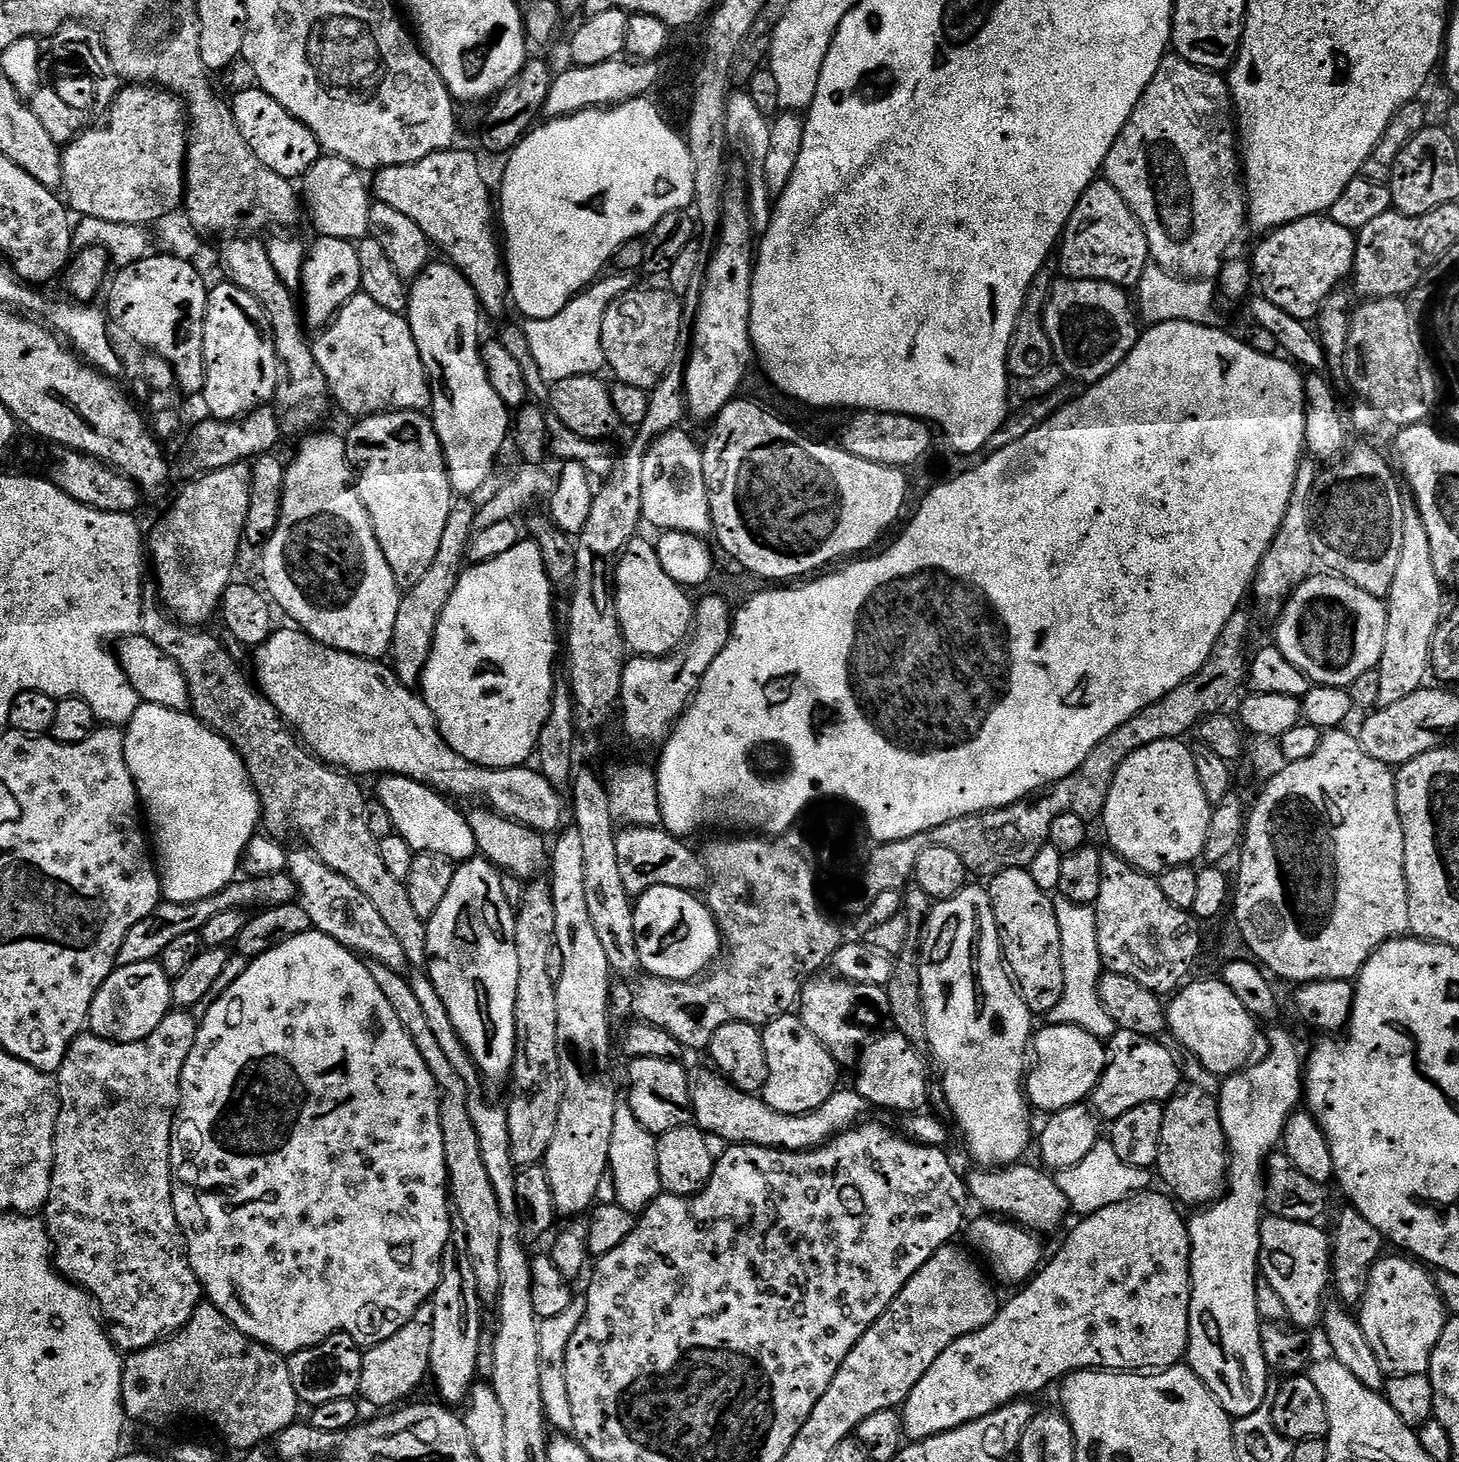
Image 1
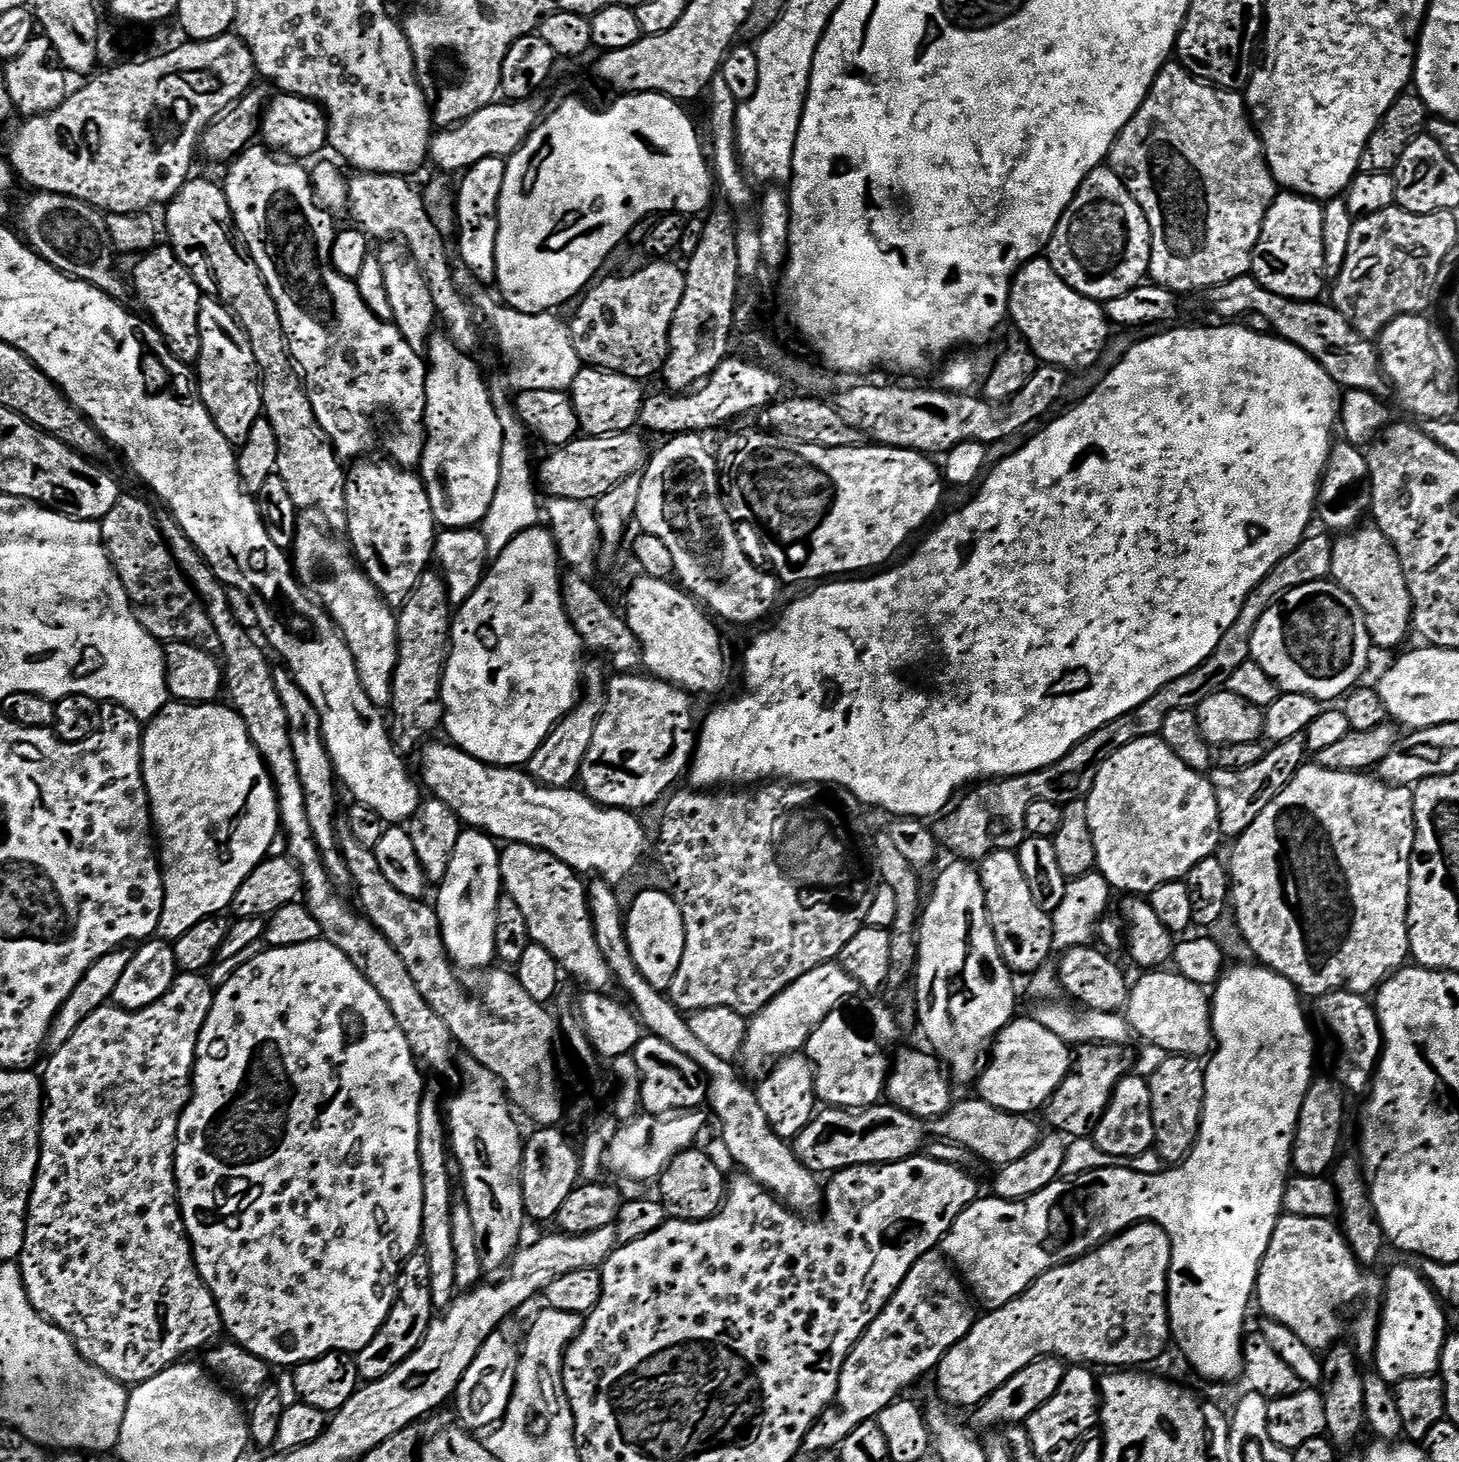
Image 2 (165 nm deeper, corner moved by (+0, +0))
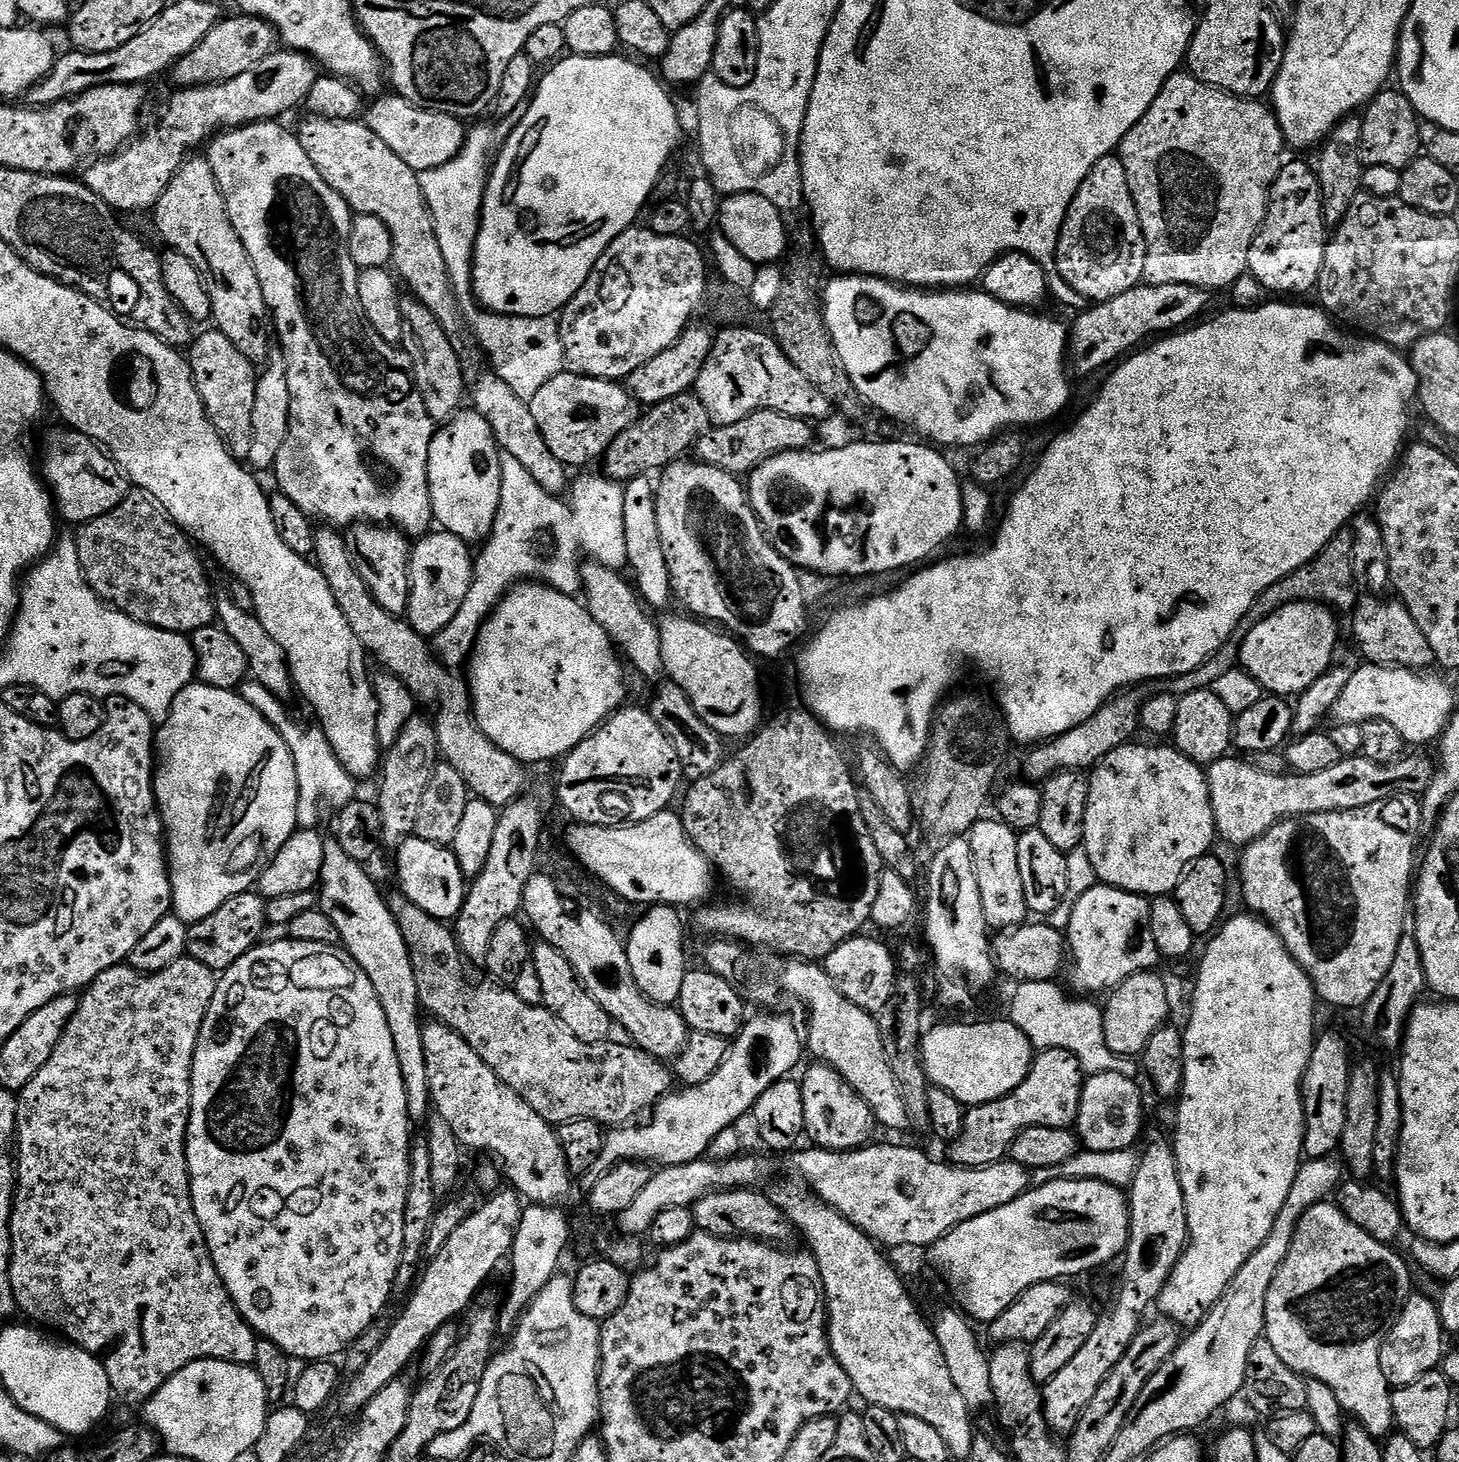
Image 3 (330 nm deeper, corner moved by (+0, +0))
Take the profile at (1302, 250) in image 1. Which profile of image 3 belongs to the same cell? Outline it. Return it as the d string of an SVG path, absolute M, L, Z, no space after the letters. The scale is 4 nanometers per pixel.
M1289 159L1283 165L1278 178L1272 184L1272 195L1268 201L1268 213L1264 225L1250 246L1248 272L1258 280L1269 293L1272 292L1308 292L1317 287L1324 265L1324 245L1326 243L1326 225L1322 214L1322 198L1316 177L1315 167L1311 163Z

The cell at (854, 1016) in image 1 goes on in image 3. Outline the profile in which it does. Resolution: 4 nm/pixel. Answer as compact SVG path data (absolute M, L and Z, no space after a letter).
M813 1063L813 1068L805 1067L804 1080L799 1081L802 1090L802 1104L806 1110L806 1136L815 1147L828 1148L832 1152L852 1152L863 1148L878 1132L876 1116L866 1106L861 1096L849 1086L846 1078L838 1074L829 1064Z

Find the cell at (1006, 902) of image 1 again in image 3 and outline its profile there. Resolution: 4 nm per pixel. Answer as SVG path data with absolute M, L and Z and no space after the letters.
M982 818L967 837L972 847L974 870L978 874L978 890L982 894L982 910L989 929L1019 928L1029 919L1026 890L1022 890L1022 870L1018 870L1018 834L999 818Z

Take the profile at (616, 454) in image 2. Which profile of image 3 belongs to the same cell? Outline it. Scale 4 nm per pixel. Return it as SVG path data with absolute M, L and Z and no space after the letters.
M692 392L678 394L678 398L670 398L661 404L651 405L648 412L641 415L618 438L602 457L603 475L609 480L629 482L644 476L647 472L653 474L673 464L675 460L687 457L693 451L694 445L710 427L706 406Z

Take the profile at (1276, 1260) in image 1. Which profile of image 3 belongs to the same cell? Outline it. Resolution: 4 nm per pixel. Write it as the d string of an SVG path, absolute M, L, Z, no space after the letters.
M1335 1203L1315 1204L1313 1208L1306 1210L1306 1214L1302 1214L1292 1239L1290 1254L1286 1254L1286 1262L1282 1262L1282 1266L1278 1266L1278 1274L1274 1274L1274 1282L1270 1282L1270 1290L1266 1294L1264 1336L1270 1342L1270 1346L1274 1346L1278 1358L1282 1358L1282 1362L1286 1362L1286 1366L1290 1366L1290 1370L1299 1372L1301 1376L1318 1380L1325 1383L1326 1386L1330 1386L1334 1394L1337 1395L1343 1411L1349 1417L1352 1415L1351 1419L1355 1423L1362 1425L1370 1435L1377 1438L1387 1437L1393 1431L1396 1423L1392 1409L1392 1388L1388 1383L1386 1374L1382 1374L1380 1351L1384 1345L1384 1339L1388 1336L1388 1331L1394 1326L1394 1322L1402 1314L1409 1296L1413 1295L1414 1292L1412 1276L1408 1273L1409 1261L1407 1259L1404 1261L1395 1252L1396 1250L1395 1247L1378 1242L1378 1238L1370 1238L1370 1234L1366 1234L1366 1230L1361 1230L1354 1222L1350 1222L1350 1218L1346 1218L1346 1214L1342 1214L1342 1210L1337 1208Z

